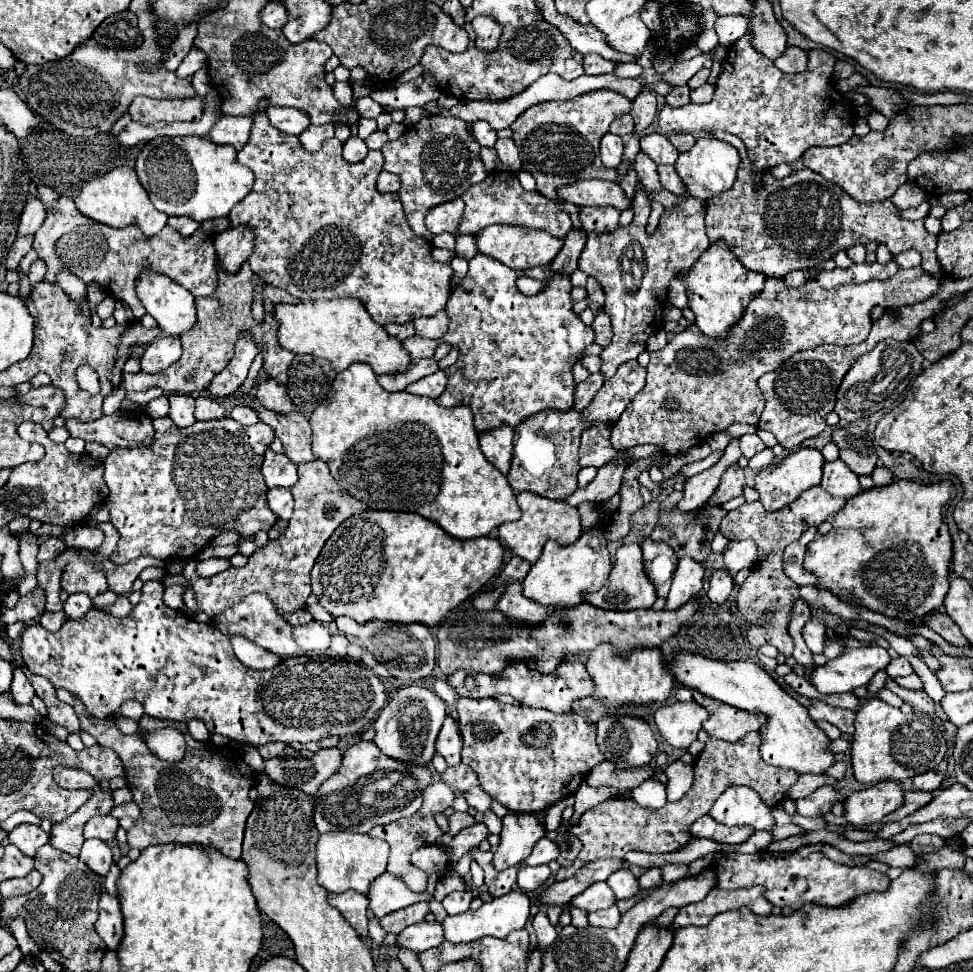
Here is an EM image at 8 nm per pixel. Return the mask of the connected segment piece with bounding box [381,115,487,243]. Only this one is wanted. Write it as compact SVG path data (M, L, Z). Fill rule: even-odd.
M427 115L417 125L409 127L397 141L383 145L385 171L395 173L401 179L401 201L405 207L407 223L413 233L433 241L433 233L425 227L425 215L429 209L461 197L471 185L481 183L487 171L479 159L479 143L469 137L465 121L457 117Z

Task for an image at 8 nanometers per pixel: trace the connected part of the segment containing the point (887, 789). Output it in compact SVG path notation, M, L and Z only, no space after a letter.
M881 781L869 789L857 791L847 797L845 805L845 819L863 829L873 823L879 823L885 815L893 813L903 805L903 789L897 781Z

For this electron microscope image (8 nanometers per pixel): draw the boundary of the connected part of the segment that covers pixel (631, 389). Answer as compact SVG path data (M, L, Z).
M637 361L623 363L617 373L603 383L603 387L597 391L589 407L581 413L583 423L599 425L607 423L613 425L625 407L631 403L635 393L641 391L645 385L645 369L639 367Z

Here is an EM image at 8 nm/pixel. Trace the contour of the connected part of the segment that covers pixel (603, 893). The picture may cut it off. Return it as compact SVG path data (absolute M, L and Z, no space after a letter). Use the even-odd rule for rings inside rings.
M593 883L581 895L573 897L571 907L581 907L585 911L597 911L597 909L607 909L615 905L615 901L617 899L607 883Z

